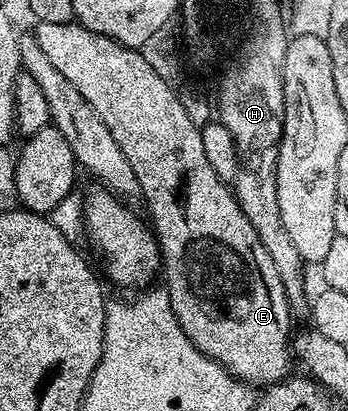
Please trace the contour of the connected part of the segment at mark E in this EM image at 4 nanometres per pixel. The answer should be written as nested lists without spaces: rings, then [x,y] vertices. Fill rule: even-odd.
[[[39,21],[33,27],[35,29],[32,30],[32,36],[39,44],[40,50],[48,55],[48,60],[53,67],[56,67],[65,78],[70,79],[73,86],[84,95],[84,99],[91,104],[92,110],[103,120],[105,127],[108,127],[108,131],[112,133],[112,138],[115,139],[120,151],[123,152],[124,159],[132,167],[132,172],[138,180],[138,193],[140,197],[146,200],[146,205],[150,208],[151,218],[149,217],[149,220],[152,222],[154,236],[158,238],[164,277],[166,273],[164,288],[168,291],[172,311],[176,315],[184,335],[200,352],[208,355],[208,359],[220,363],[220,367],[224,367],[231,375],[239,377],[247,385],[265,387],[286,380],[291,372],[290,361],[292,362],[292,332],[290,333],[292,314],[284,291],[284,283],[280,283],[280,271],[276,271],[276,263],[272,263],[272,255],[268,255],[264,243],[260,243],[260,235],[256,235],[256,227],[252,227],[252,223],[248,223],[248,215],[244,215],[244,211],[234,195],[233,188],[227,182],[222,181],[220,175],[216,175],[216,171],[212,171],[212,163],[208,163],[208,155],[204,155],[202,130],[196,123],[192,123],[191,119],[188,119],[188,114],[182,105],[181,96],[177,92],[174,94],[174,85],[157,74],[145,52],[130,49],[127,45],[122,45],[119,41],[100,35],[96,31],[88,31],[83,25]]]

